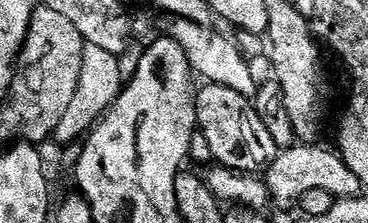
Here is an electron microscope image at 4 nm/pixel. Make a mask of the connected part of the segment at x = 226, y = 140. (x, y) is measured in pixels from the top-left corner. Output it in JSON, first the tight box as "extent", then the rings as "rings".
{"extent":[196,83,278,174],"rings":[[[205,83],[203,87],[204,89],[199,89],[196,92],[196,122],[199,135],[204,135],[204,140],[208,143],[213,158],[216,159],[213,161],[217,165],[232,168],[235,172],[247,172],[249,174],[259,173],[261,169],[271,164],[278,149],[274,138],[270,138],[270,133],[266,131],[266,126],[262,126],[253,101],[247,96],[238,94],[235,90],[227,89],[224,85]]]}

